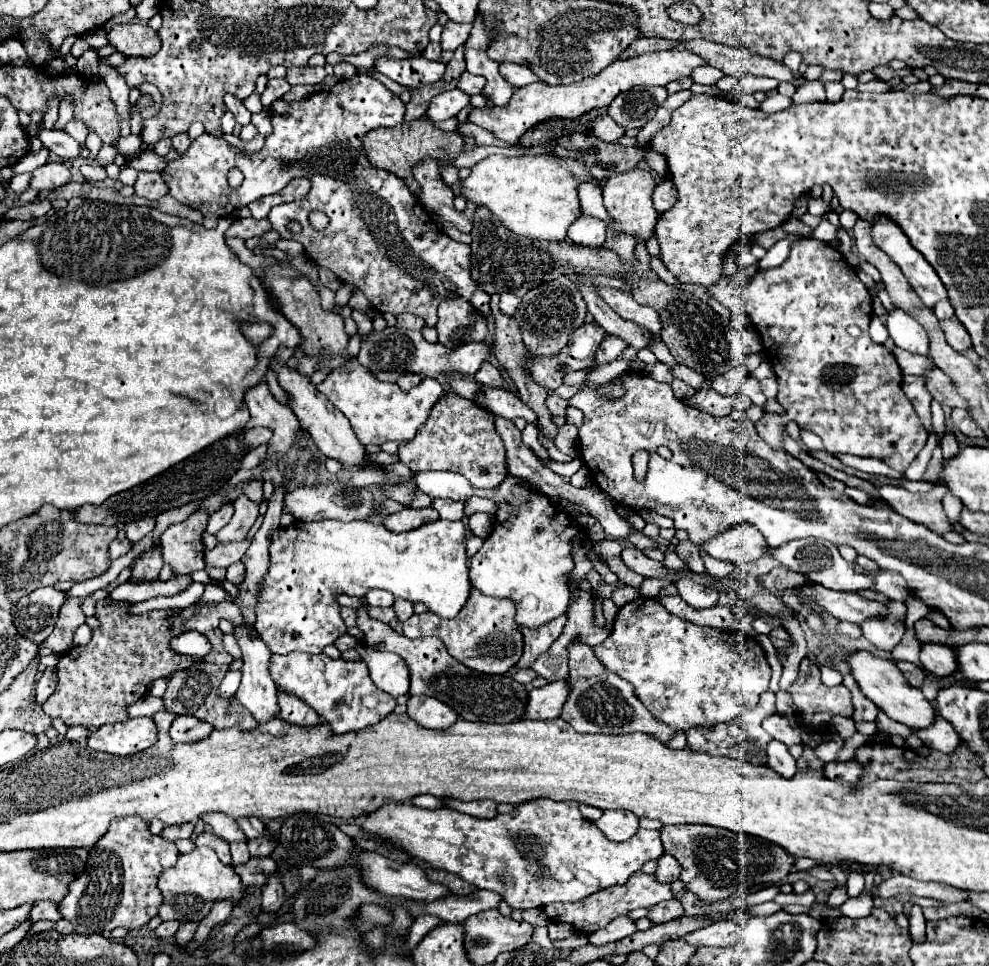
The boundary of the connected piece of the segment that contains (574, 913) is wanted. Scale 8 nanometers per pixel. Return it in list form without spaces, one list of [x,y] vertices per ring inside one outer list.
[[[636,872],[626,884],[622,886],[610,886],[606,890],[598,890],[590,896],[586,896],[584,900],[578,900],[578,902],[564,902],[564,904],[548,904],[544,908],[544,912],[548,914],[548,918],[552,922],[568,922],[572,924],[580,934],[592,934],[600,928],[606,928],[614,918],[618,916],[624,916],[628,914],[630,910],[634,908],[648,908],[648,906],[654,906],[658,902],[664,902],[664,900],[670,900],[674,898],[672,890],[670,890],[670,884],[660,884],[654,880],[654,876],[650,874],[644,874],[644,872]]]

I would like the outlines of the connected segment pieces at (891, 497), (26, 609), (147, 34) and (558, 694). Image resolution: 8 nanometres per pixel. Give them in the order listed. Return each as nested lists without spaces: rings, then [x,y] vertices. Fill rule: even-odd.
[[[924,484],[924,494],[912,494],[900,486],[880,486],[878,492],[894,510],[898,510],[898,514],[912,522],[922,524],[940,536],[952,530],[952,524],[942,508],[942,498],[946,494],[942,486]]]
[[[54,586],[38,588],[20,598],[18,604],[12,608],[16,630],[24,638],[42,644],[52,634],[58,618],[58,608],[64,600],[64,592],[56,590]]]
[[[116,24],[108,40],[126,56],[154,56],[160,50],[160,36],[148,24]]]
[[[558,680],[528,692],[522,720],[552,720],[560,716],[562,704],[570,692],[568,680]]]

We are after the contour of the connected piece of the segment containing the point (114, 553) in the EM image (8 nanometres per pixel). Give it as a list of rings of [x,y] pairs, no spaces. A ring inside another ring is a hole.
[[[120,532],[120,534],[118,534],[118,538],[116,538],[116,540],[110,544],[110,550],[108,550],[110,560],[116,560],[116,558],[124,556],[124,554],[126,554],[130,548],[132,548],[132,544],[126,540],[124,532]]]

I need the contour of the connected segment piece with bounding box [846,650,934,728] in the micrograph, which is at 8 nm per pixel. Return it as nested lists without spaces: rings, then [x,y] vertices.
[[[854,650],[846,654],[846,664],[852,670],[852,676],[858,682],[858,688],[884,712],[888,714],[892,720],[902,722],[910,728],[922,728],[922,726],[930,726],[930,722],[934,720],[934,708],[932,702],[924,698],[924,694],[910,686],[908,680],[904,678],[904,674],[900,672],[900,668],[896,666],[896,662],[874,656],[866,650]]]

